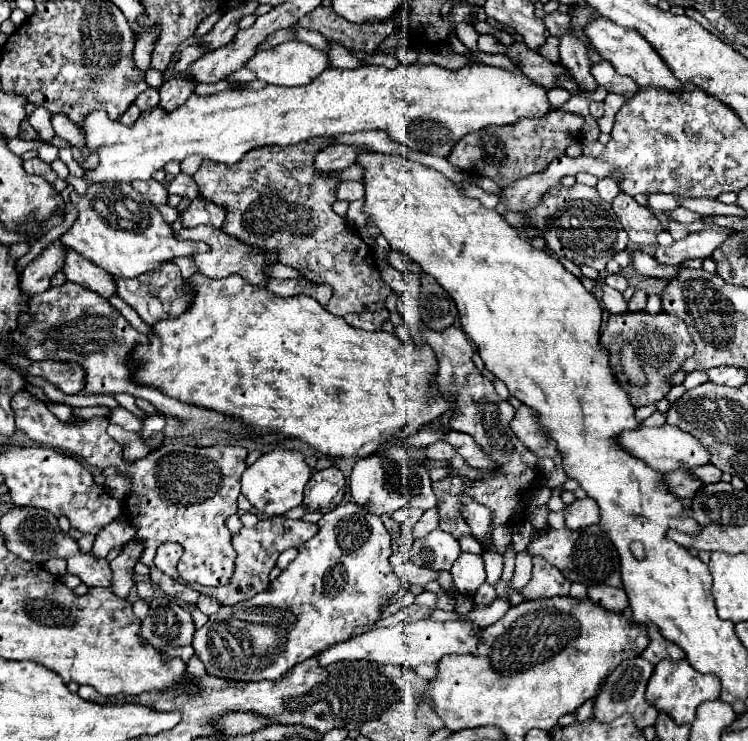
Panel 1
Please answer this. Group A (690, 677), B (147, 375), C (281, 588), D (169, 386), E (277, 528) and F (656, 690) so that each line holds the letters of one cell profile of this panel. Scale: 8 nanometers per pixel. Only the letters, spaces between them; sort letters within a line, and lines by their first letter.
A F
B D
C
E

